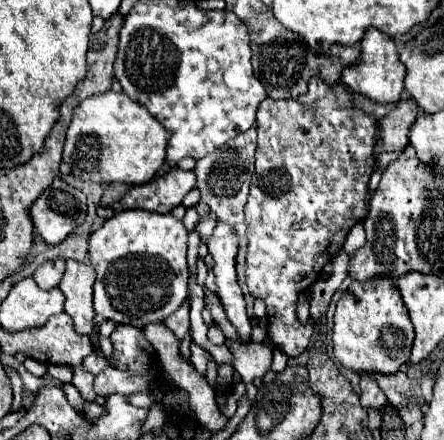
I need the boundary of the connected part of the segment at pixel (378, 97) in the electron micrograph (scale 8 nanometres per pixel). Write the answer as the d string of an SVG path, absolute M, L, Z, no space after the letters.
M367 30L367 34L363 36L363 42L361 42L359 62L347 66L341 74L341 82L349 90L353 90L361 96L367 96L369 100L373 100L377 104L399 102L401 92L403 92L403 78L405 78L405 66L399 60L397 46L387 34L383 34L379 30Z

